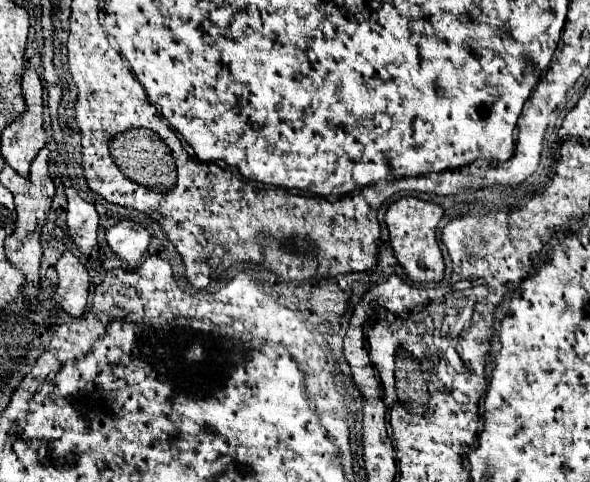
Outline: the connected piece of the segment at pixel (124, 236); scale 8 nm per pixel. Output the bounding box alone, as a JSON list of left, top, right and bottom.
[105,220,151,268]

